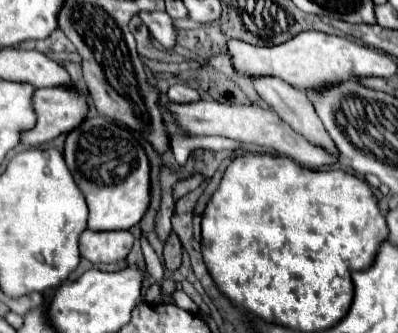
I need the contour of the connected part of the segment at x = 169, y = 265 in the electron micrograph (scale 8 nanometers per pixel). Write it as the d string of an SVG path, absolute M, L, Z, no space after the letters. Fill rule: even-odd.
M170 233L168 241L164 243L164 267L168 271L176 271L180 267L180 261L182 261L182 245L176 239L176 235Z

